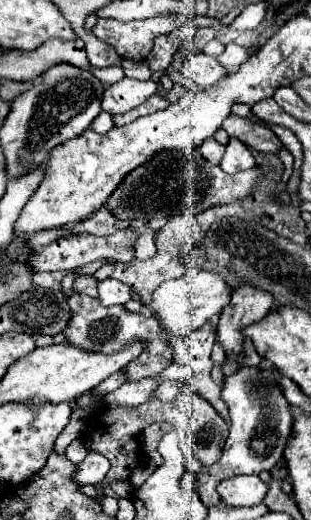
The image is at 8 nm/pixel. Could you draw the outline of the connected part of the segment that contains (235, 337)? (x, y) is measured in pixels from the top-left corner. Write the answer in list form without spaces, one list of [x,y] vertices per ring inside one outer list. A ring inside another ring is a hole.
[[[242,284],[234,290],[230,304],[222,310],[220,322],[218,322],[218,338],[226,350],[226,354],[232,360],[240,358],[242,350],[242,330],[246,324],[258,322],[268,314],[268,310],[274,304],[274,296],[266,290],[254,288],[250,284]]]

